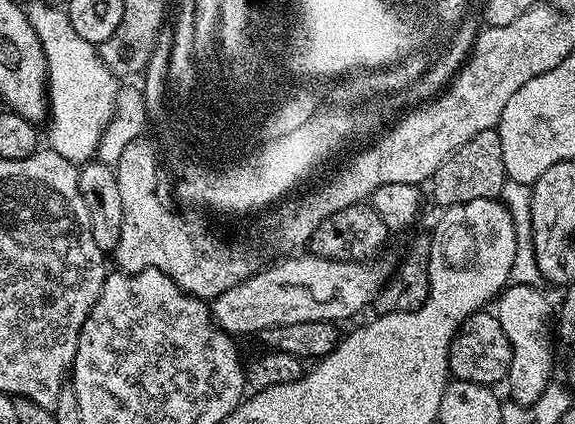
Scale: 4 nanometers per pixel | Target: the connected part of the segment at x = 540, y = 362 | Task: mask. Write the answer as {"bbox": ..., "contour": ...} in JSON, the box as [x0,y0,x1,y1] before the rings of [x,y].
{"bbox":[494,284,554,405],"contour":[[[509,284],[494,305],[498,323],[510,339],[512,362],[506,378],[511,400],[532,405],[548,388],[552,377],[552,337],[554,341],[554,301],[532,285]]]}

